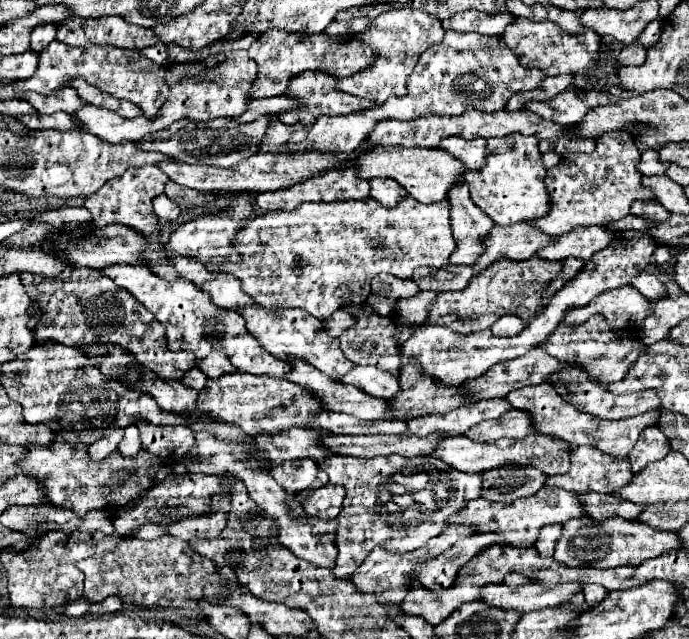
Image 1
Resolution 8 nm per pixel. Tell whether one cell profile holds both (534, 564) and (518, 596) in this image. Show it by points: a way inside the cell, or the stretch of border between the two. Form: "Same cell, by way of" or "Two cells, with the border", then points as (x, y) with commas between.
Two cells, with the border (535, 582), (547, 586), (567, 582), (580, 582), (583, 584)

